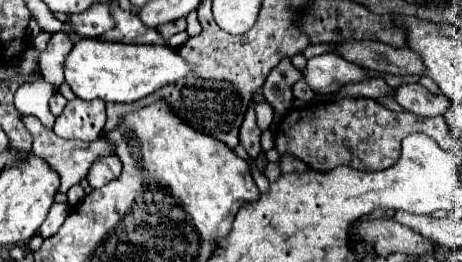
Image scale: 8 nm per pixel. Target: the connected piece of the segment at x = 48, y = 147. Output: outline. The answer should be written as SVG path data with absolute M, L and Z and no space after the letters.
M23 116L23 122L25 122L25 128L31 132L33 136L33 152L41 158L45 158L61 176L61 186L59 186L59 192L67 192L73 184L79 184L89 168L93 166L93 162L105 154L115 154L113 150L113 144L109 144L109 140L103 136L103 138L97 138L97 142L81 142L81 140L67 140L67 138L57 138L57 134L53 134L51 128L45 128L41 124L39 118L33 118L33 116Z

